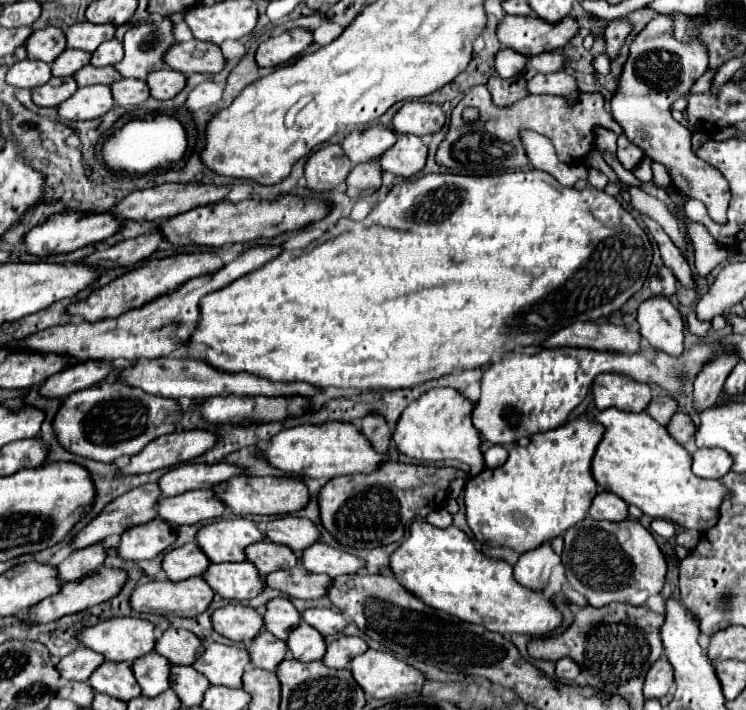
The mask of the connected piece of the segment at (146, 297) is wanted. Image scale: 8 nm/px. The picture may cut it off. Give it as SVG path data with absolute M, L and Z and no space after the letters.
M182 253L182 255L174 255L174 257L166 257L166 259L150 259L142 267L136 267L136 269L124 273L122 277L114 279L106 287L96 289L88 297L86 303L76 303L68 311L72 315L86 319L86 321L98 321L104 317L118 317L130 309L142 307L144 303L148 303L164 293L172 293L174 289L178 289L180 285L184 285L184 281L188 281L192 277L216 273L220 269L222 269L222 259L214 253Z

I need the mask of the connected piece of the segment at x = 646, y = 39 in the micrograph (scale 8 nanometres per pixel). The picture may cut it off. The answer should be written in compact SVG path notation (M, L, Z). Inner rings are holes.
M656 15L632 41L610 105L612 117L624 129L624 135L634 145L642 147L652 161L666 165L674 185L688 199L700 199L716 223L726 223L726 209L730 203L728 183L720 171L692 153L692 133L672 117L672 103L676 97L690 93L692 81L696 81L704 69L708 69L708 51L704 45L698 41L676 41L672 37L670 17Z

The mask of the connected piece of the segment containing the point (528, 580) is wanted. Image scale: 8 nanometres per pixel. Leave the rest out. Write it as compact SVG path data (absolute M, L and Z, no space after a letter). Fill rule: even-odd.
M548 541L548 545L540 545L540 549L532 549L532 553L520 555L518 563L514 565L516 581L522 585L528 585L530 589L544 589L544 585L548 585L548 577L550 577L552 567L558 563L560 563L560 557L554 553L554 549L550 547L550 541Z

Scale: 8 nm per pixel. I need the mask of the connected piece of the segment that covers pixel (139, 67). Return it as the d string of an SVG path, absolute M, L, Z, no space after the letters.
M170 17L132 25L124 35L124 59L114 67L122 77L146 79L148 73L164 67L164 53L176 45Z

